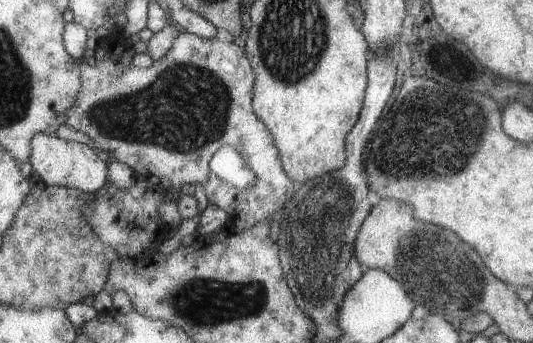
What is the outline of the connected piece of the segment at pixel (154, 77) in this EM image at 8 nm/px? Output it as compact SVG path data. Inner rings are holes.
M183 31L178 34L178 37L174 39L172 47L160 58L153 61L153 64L147 68L130 64L124 66L121 63L121 57L123 52L126 50L128 45L125 42L117 42L114 46L113 53L106 53L105 49L99 48L98 45L95 49L96 52L96 65L89 66L84 63L82 66L82 87L80 93L77 95L74 105L67 111L68 119L65 121L66 125L76 129L76 131L82 131L84 135L88 135L91 144L99 151L103 153L111 153L114 162L122 162L123 164L129 165L137 175L138 178L144 178L152 182L153 184L161 185L164 189L172 187L180 193L183 185L200 183L204 189L204 193L207 195L207 199L210 204L221 207L229 215L229 228L243 230L258 222L266 220L271 227L270 237L276 242L280 236L280 220L283 214L285 203L294 195L297 191L298 183L291 179L291 177L284 171L281 162L281 153L277 148L276 142L274 141L273 135L267 125L257 116L252 113L252 69L250 69L250 61L246 59L244 51L240 47L234 49L234 43L226 43L226 41L220 41L213 38L203 38L196 34ZM231 145L241 153L241 156L246 160L246 165L254 172L257 178L257 183L254 184L250 190L244 188L239 190L237 187L231 186L230 184L222 181L211 168L212 159L214 153L218 151L222 146Z

